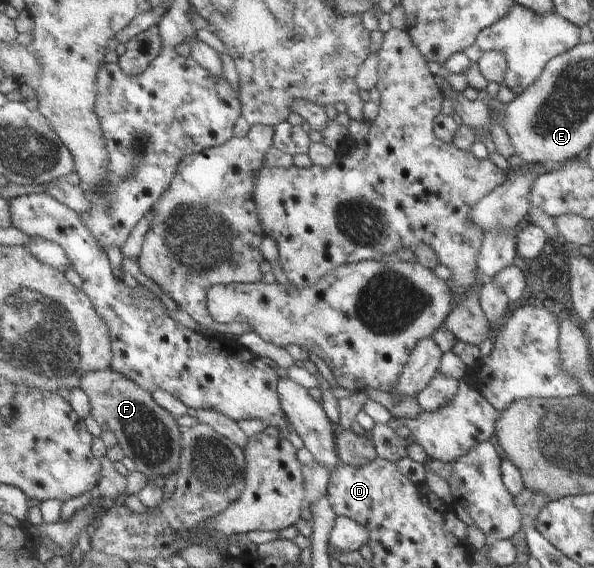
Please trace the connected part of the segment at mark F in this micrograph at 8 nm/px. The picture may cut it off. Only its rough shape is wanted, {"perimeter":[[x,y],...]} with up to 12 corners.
{"perimeter":[[111,368],[81,388],[149,480],[179,472],[181,427],[151,392]]}

